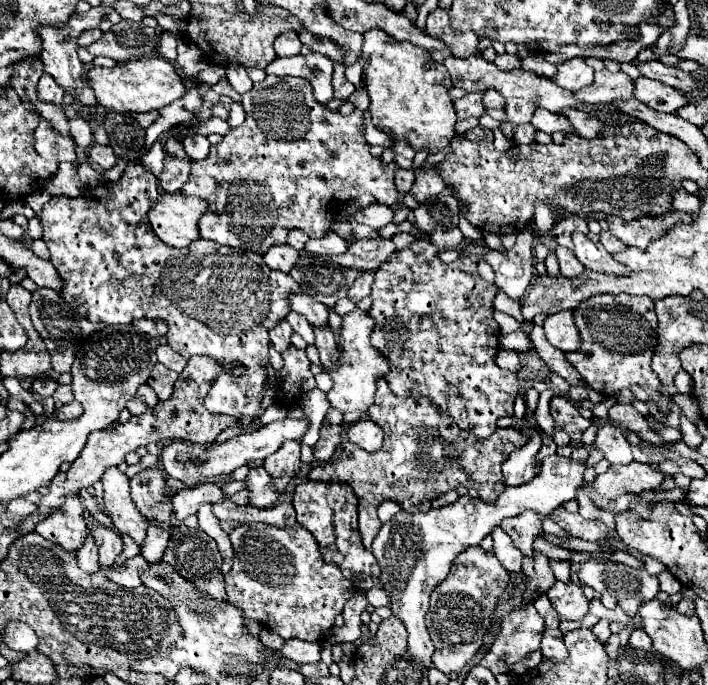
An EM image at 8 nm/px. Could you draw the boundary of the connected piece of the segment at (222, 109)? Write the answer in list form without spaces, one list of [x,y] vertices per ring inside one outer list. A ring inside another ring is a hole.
[[[220,97],[220,101],[216,103],[216,107],[212,107],[212,115],[228,121],[228,117],[230,117],[230,105],[232,105],[230,97]]]

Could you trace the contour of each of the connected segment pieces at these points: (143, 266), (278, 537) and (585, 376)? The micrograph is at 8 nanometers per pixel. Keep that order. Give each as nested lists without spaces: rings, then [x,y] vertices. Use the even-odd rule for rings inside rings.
[[[132,163],[132,165],[128,165],[126,167],[126,171],[124,171],[124,175],[122,175],[122,179],[118,181],[118,183],[106,183],[106,185],[98,185],[98,195],[96,195],[96,199],[90,195],[78,195],[76,199],[70,199],[70,197],[62,197],[62,195],[58,195],[58,197],[52,197],[46,205],[44,205],[44,209],[42,209],[42,215],[40,215],[40,225],[42,225],[42,241],[48,245],[48,249],[50,249],[50,261],[58,267],[58,271],[60,271],[60,275],[62,275],[62,279],[64,279],[64,287],[62,287],[62,293],[64,293],[64,299],[80,313],[80,315],[84,315],[86,319],[90,319],[92,323],[98,323],[98,321],[102,321],[102,323],[108,323],[108,325],[118,325],[118,323],[132,323],[132,321],[136,321],[136,319],[162,319],[166,325],[168,325],[168,335],[172,335],[172,339],[170,339],[170,345],[182,355],[182,357],[186,357],[186,359],[190,359],[192,355],[204,355],[204,357],[210,357],[210,359],[214,359],[214,361],[218,361],[222,367],[224,367],[224,371],[222,371],[222,375],[218,375],[214,381],[212,381],[212,385],[210,385],[210,391],[208,391],[208,395],[206,395],[206,409],[212,413],[212,415],[228,415],[228,417],[232,417],[234,421],[242,421],[244,417],[252,417],[252,419],[258,419],[258,417],[262,417],[262,413],[264,413],[264,409],[262,409],[262,391],[264,391],[264,381],[266,381],[266,377],[268,377],[268,373],[266,373],[266,363],[270,361],[268,359],[268,345],[270,345],[270,339],[268,339],[268,331],[272,329],[272,327],[276,327],[288,313],[290,313],[290,297],[292,297],[292,293],[296,295],[296,293],[302,293],[302,289],[300,289],[300,285],[290,277],[290,275],[284,275],[284,273],[280,273],[280,271],[270,271],[268,269],[268,265],[264,263],[264,259],[260,257],[260,255],[256,255],[256,253],[252,253],[252,251],[240,251],[240,249],[234,249],[234,247],[226,247],[226,245],[218,245],[218,243],[212,243],[212,241],[196,241],[196,243],[192,243],[192,245],[188,245],[186,249],[174,249],[174,247],[168,247],[166,243],[162,243],[160,239],[156,239],[156,233],[152,231],[152,227],[150,227],[150,223],[148,223],[148,211],[152,209],[152,205],[156,203],[156,199],[158,199],[158,183],[156,183],[158,179],[152,175],[152,173],[148,173],[148,171],[144,171],[142,169],[142,165],[138,165],[138,163]],[[234,363],[242,363],[242,367],[244,367],[244,375],[240,375],[240,377],[236,377],[236,375],[232,375],[232,373],[228,373],[232,367],[234,367]]]
[[[248,523],[238,525],[230,533],[230,541],[234,545],[234,565],[224,575],[228,603],[242,609],[248,619],[258,621],[266,629],[272,629],[284,639],[302,639],[310,643],[318,643],[326,639],[328,631],[334,625],[334,617],[342,613],[344,603],[356,593],[356,587],[350,579],[346,579],[338,565],[324,563],[316,539],[308,529],[294,527],[274,527],[264,523]]]
[[[600,293],[588,297],[572,313],[580,333],[580,347],[574,353],[568,353],[566,359],[590,389],[602,397],[614,397],[622,389],[632,389],[634,385],[654,391],[664,389],[664,383],[650,369],[650,361],[658,345],[658,321],[652,299],[628,293]]]

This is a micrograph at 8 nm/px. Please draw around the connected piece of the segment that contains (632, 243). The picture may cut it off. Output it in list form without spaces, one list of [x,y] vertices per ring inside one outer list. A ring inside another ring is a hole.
[[[682,211],[662,215],[662,219],[636,219],[636,223],[624,223],[622,219],[606,219],[610,233],[616,235],[628,247],[648,247],[652,241],[664,237],[678,223],[690,223],[692,217]]]

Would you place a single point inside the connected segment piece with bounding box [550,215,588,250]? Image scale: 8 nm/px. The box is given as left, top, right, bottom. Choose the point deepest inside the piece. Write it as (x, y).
(562, 234)

